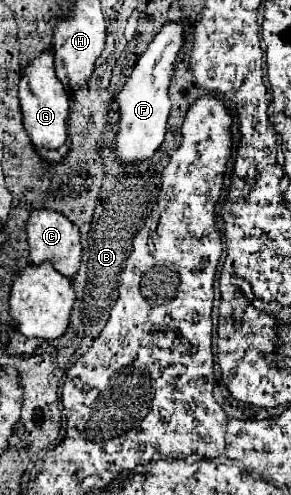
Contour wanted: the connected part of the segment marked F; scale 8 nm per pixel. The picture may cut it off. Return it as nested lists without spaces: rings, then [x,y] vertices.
[[[169,22],[165,24],[159,34],[151,40],[147,50],[139,56],[137,66],[127,80],[127,84],[119,92],[119,124],[117,124],[117,158],[121,162],[139,162],[149,158],[163,142],[167,132],[167,118],[171,110],[169,100],[169,84],[175,74],[175,60],[179,58],[185,44],[185,28],[183,22]]]

